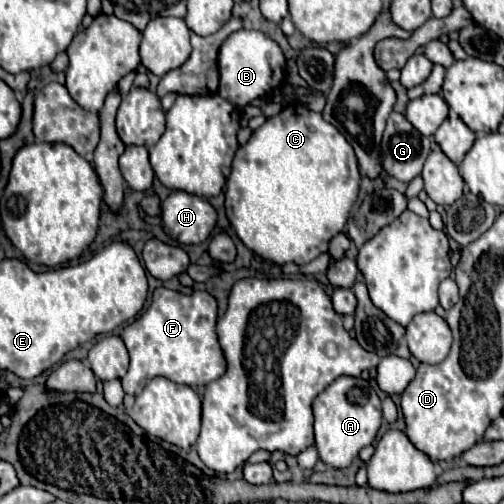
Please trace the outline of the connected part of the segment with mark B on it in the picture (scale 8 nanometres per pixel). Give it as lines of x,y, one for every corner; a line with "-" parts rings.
240,29
222,43
220,55
218,55
218,67
220,67
218,95
224,99
230,99
230,103
236,107
244,107
250,101
266,95
268,91
272,91
276,85
284,81
286,59
280,45
268,35
264,35
262,31

